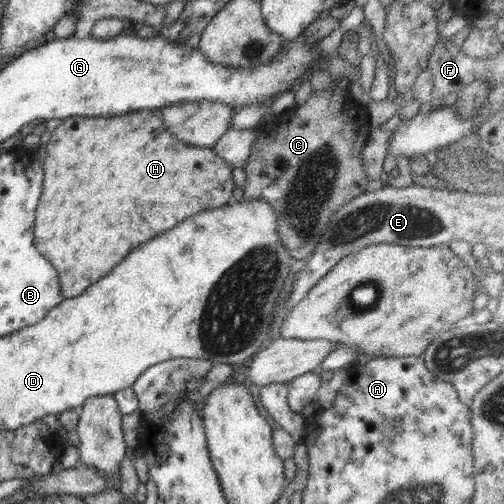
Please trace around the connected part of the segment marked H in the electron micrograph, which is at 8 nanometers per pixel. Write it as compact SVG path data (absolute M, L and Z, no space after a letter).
M131 111L118 117L69 117L62 120L58 128L54 130L50 140L46 144L46 159L43 168L43 190L40 204L36 208L36 220L34 221L34 246L44 258L56 269L61 280L62 298L80 297L84 290L91 284L98 282L100 278L107 275L124 256L128 256L130 248L136 248L144 240L155 237L163 232L168 232L170 228L176 226L178 222L194 214L200 214L208 209L220 208L226 206L233 200L235 186L233 184L233 166L220 158L212 148L189 145L182 142L175 135L170 134L164 122L160 119L156 111Z

